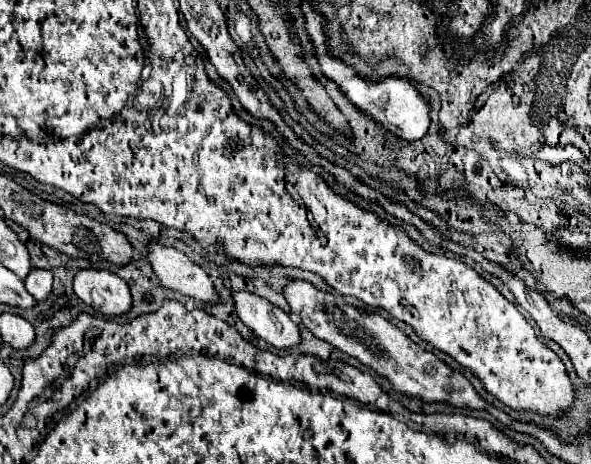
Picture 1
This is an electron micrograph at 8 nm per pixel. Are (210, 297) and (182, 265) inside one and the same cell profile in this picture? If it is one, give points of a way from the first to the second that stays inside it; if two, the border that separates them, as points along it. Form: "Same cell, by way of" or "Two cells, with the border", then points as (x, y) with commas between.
Same cell, by way of (200, 275)

